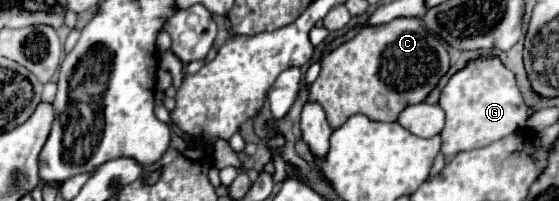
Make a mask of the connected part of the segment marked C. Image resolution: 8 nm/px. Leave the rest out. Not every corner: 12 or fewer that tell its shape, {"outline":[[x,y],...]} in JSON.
{"outline":[[420,18],[366,26],[320,60],[332,130],[398,122],[450,70]]}

